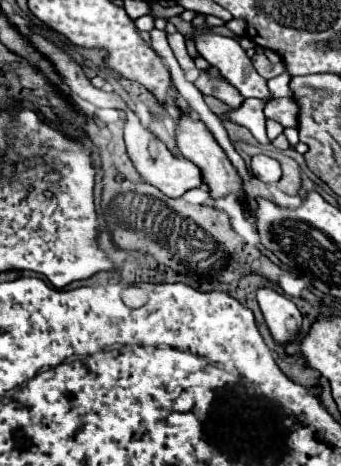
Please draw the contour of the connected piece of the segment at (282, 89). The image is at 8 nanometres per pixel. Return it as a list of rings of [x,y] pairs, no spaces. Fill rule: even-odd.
[[[282,73],[274,79],[268,81],[268,89],[270,89],[270,99],[280,99],[280,97],[290,97],[292,91],[288,87],[290,83],[290,75],[288,73]]]

